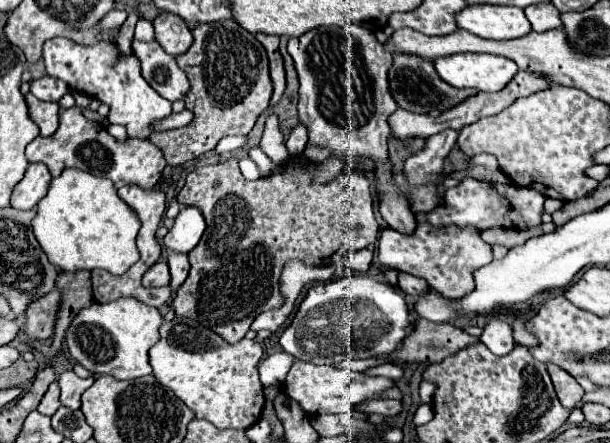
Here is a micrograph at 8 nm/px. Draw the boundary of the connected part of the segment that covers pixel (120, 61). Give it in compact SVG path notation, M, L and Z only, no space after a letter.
M50 38L42 46L42 60L46 66L46 74L58 78L68 84L70 90L82 92L90 98L96 98L110 106L108 120L112 124L122 124L128 130L128 136L148 138L152 130L150 122L170 116L172 104L156 90L140 74L140 64L134 54L120 56L118 44L114 42L96 42L96 44L78 44L68 38Z

